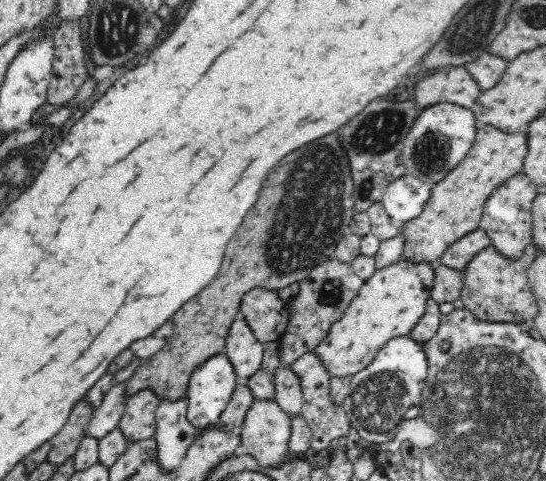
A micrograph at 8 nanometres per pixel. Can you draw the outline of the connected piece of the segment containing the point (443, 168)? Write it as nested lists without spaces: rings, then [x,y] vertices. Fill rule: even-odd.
[[[437,103],[420,110],[401,153],[406,174],[432,184],[443,180],[470,152],[479,126],[472,109],[455,103]]]

